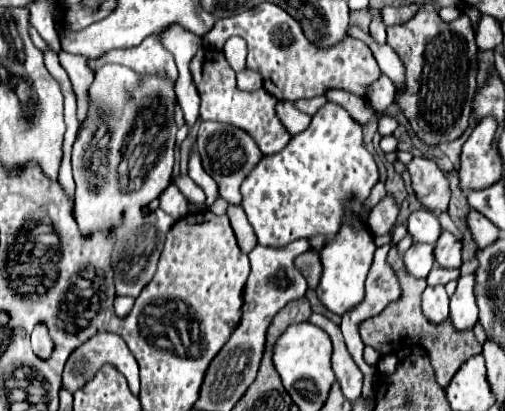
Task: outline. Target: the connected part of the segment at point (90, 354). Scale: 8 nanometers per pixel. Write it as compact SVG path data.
M99 333L99 335L93 335L89 341L85 341L77 351L73 351L71 355L71 361L67 363L65 371L63 371L63 387L69 389L69 391L77 391L81 385L85 385L97 371L101 365L105 363L111 363L115 365L123 375L125 379L129 381L129 389L137 395L139 393L139 365L133 357L133 353L129 351L127 343L117 335L117 333Z

